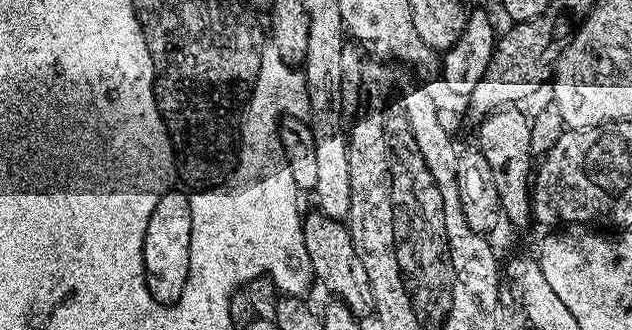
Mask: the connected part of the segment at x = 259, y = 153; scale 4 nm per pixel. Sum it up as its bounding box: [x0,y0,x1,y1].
[180,49,314,303]

